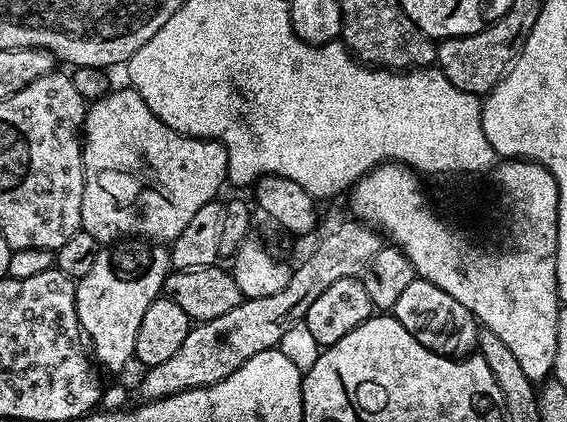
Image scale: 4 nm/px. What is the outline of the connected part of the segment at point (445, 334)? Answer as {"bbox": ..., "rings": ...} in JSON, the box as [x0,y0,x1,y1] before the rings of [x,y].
{"bbox":[392,278,479,358],"rings":[[[415,278],[411,284],[405,288],[396,306],[392,309],[392,314],[426,348],[432,349],[433,352],[441,352],[444,356],[461,358],[471,355],[477,349],[477,334],[479,323],[474,316],[452,294],[444,294],[440,286],[432,282]]]}

